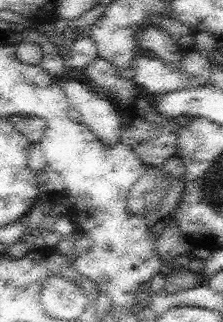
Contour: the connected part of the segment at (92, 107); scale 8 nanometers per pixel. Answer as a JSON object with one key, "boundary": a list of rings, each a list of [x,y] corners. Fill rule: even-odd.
{"boundary":[[[70,78],[64,82],[69,107],[82,115],[84,124],[104,143],[106,148],[120,142],[121,116],[112,100],[101,92],[95,92],[85,81]]]}

